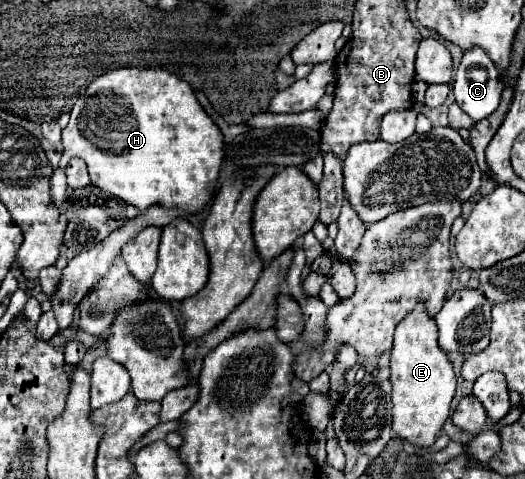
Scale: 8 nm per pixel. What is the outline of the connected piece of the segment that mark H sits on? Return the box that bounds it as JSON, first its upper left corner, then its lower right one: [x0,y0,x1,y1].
[62,68,224,216]

